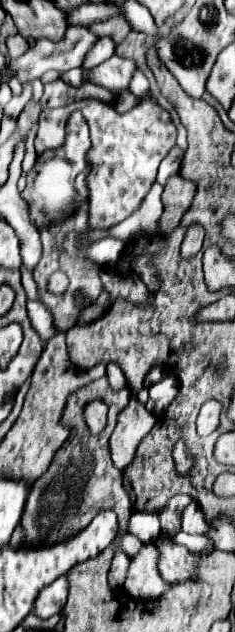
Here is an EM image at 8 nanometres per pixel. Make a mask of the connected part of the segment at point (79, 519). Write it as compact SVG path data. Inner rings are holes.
M103 376L94 382L81 388L77 394L73 394L67 402L65 414L63 414L63 424L71 430L71 438L63 444L63 448L57 452L53 464L49 466L49 470L35 480L27 504L25 504L25 512L21 518L21 526L25 530L25 540L33 546L43 546L43 544L55 544L55 542L63 542L67 538L71 538L73 534L81 532L95 514L99 514L101 510L113 510L119 514L119 524L124 530L120 530L119 536L114 542L127 533L127 520L129 520L129 494L123 488L123 474L121 470L117 470L109 458L109 438L117 424L117 416L127 406L131 398L128 388L122 390L111 390L107 377ZM101 398L108 406L107 424L105 430L97 436L89 436L89 428L85 424L85 416L83 416L83 406L89 404L91 400Z

